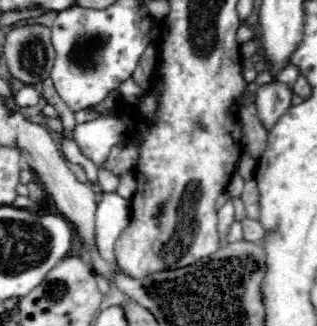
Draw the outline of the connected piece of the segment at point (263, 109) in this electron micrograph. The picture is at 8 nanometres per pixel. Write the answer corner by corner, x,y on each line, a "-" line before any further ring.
278,80
258,88
256,112
266,130
272,130
278,118
290,108
290,100
292,100
292,88

